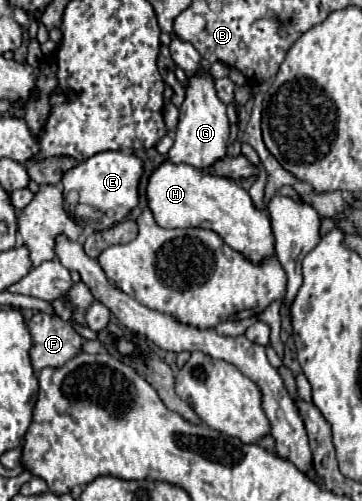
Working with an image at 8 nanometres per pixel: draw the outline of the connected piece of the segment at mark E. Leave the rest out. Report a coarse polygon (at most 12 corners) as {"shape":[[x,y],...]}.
{"shape":[[103,151],[67,171],[65,191],[121,221],[139,203],[143,161]]}

